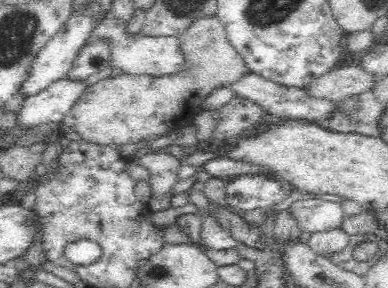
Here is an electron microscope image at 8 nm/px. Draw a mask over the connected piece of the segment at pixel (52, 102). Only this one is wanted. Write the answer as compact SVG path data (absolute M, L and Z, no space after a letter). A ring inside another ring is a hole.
M67 73L63 78L47 84L44 90L28 96L23 105L20 113L20 119L24 124L35 124L39 122L49 122L49 120L62 120L66 112L75 105L79 100L81 94L88 88L88 80L86 78L72 78L71 73Z

